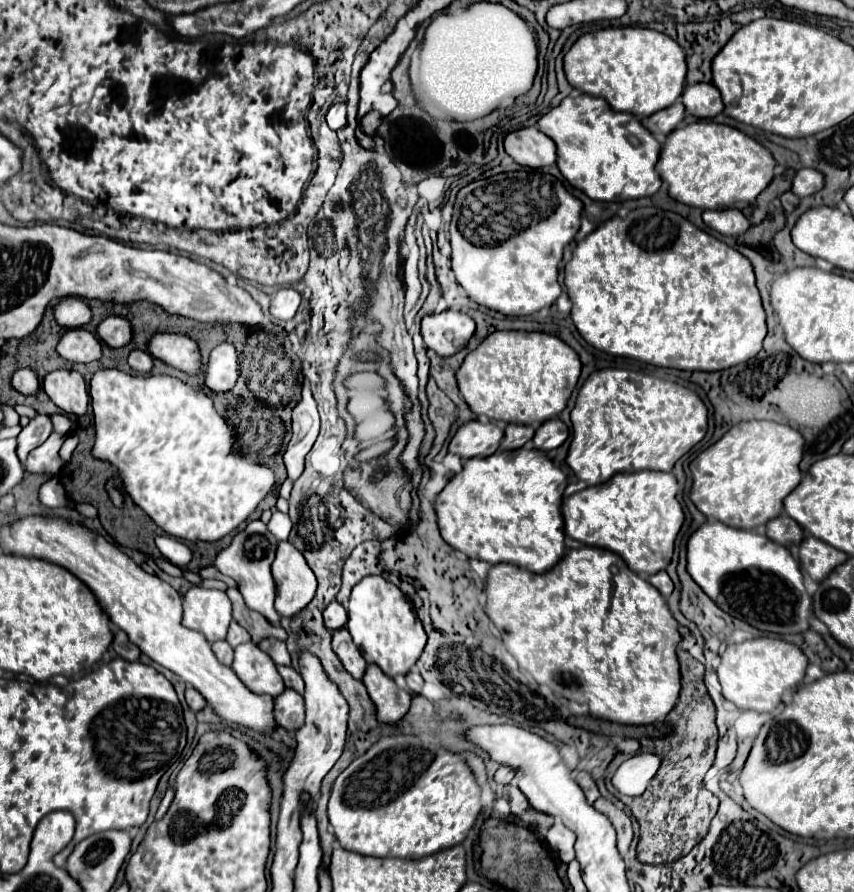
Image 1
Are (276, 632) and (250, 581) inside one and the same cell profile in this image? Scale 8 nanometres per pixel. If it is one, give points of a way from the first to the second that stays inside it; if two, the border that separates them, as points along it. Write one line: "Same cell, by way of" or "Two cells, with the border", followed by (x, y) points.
Two cells, with the border (237, 587), (243, 596), (246, 606), (250, 610), (262, 614), (271, 625), (281, 626)

